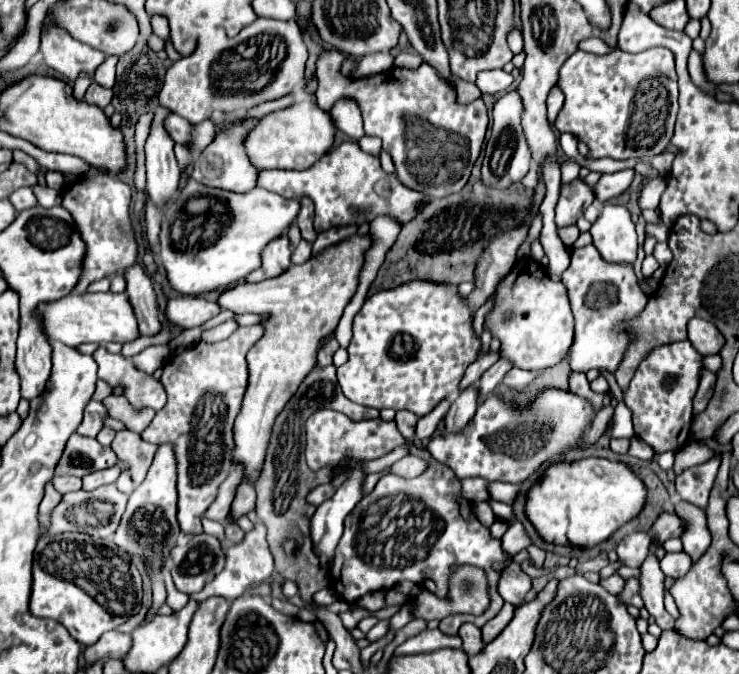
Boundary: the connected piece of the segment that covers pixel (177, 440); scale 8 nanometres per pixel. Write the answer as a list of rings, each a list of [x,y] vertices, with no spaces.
[[[250,326],[250,328],[238,328],[230,338],[220,342],[196,342],[194,348],[184,350],[180,354],[172,354],[164,366],[162,366],[162,386],[168,394],[166,406],[156,412],[150,426],[142,432],[142,438],[146,442],[168,442],[174,446],[176,456],[176,472],[178,472],[178,522],[184,534],[194,536],[202,532],[200,516],[206,512],[206,508],[214,502],[218,486],[224,482],[224,478],[234,468],[232,452],[234,452],[234,420],[242,408],[242,398],[248,388],[248,364],[246,364],[246,352],[262,338],[264,326]]]

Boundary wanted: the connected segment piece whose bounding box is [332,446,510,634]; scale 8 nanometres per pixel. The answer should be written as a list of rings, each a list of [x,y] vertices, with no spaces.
[[[412,446],[410,452],[416,452],[420,458],[424,458],[428,462],[428,470],[412,480],[394,476],[394,474],[386,474],[380,478],[380,482],[376,484],[376,488],[364,496],[356,508],[350,512],[350,516],[346,518],[344,524],[344,534],[338,542],[336,548],[336,562],[332,564],[332,590],[336,592],[338,598],[346,600],[348,604],[358,602],[358,598],[362,598],[368,592],[376,592],[376,590],[390,590],[394,588],[398,582],[402,580],[410,580],[414,584],[420,584],[422,588],[434,592],[434,594],[448,594],[448,580],[450,572],[454,572],[456,568],[464,566],[464,564],[472,564],[476,568],[482,568],[486,572],[486,580],[488,584],[492,584],[492,594],[490,594],[490,604],[488,608],[480,614],[480,616],[472,616],[472,614],[450,614],[440,622],[440,630],[446,634],[458,634],[458,628],[468,620],[472,624],[476,624],[478,628],[482,628],[482,624],[486,624],[490,618],[494,618],[500,608],[504,606],[502,596],[498,596],[496,592],[496,582],[498,582],[498,572],[492,570],[492,562],[504,562],[510,564],[510,560],[506,558],[500,540],[490,536],[490,530],[486,526],[482,526],[478,522],[478,518],[472,512],[472,504],[466,502],[466,498],[460,494],[460,484],[454,476],[454,472],[450,472],[444,464],[434,462],[434,458],[426,452],[426,450],[418,450],[416,446]]]

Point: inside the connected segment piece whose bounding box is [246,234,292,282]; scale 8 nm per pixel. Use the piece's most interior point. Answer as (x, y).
(276, 256)

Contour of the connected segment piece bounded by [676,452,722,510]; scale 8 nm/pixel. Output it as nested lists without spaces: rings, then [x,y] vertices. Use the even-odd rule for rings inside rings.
[[[714,452],[714,456],[698,466],[692,466],[684,470],[676,478],[676,492],[680,494],[682,500],[700,507],[702,510],[708,506],[708,496],[716,480],[716,472],[720,466],[720,452]]]

